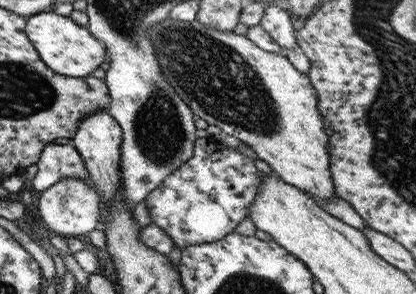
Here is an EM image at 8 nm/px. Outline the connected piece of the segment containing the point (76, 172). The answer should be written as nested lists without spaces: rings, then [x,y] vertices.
[[[70,142],[67,144],[47,143],[34,164],[37,171],[29,184],[36,191],[48,189],[63,177],[82,179],[86,185],[91,187],[93,185],[84,162]]]

